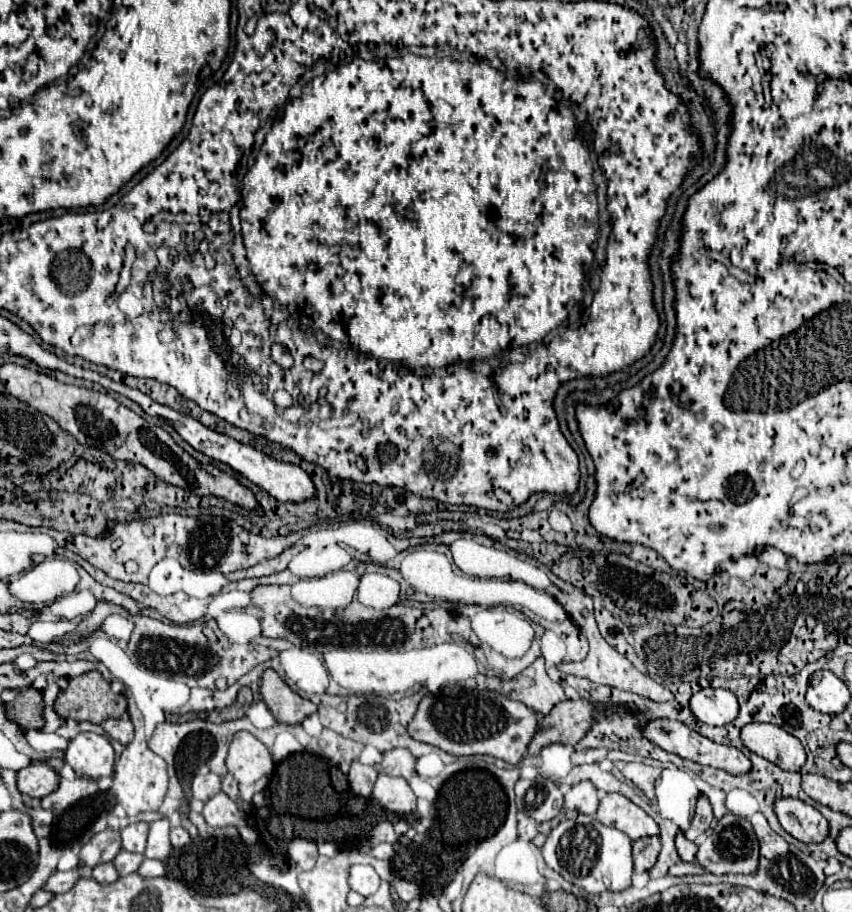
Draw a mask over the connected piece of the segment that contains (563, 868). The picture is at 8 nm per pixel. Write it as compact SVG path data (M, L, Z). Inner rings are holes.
M575 819L561 821L549 833L545 845L541 847L545 863L565 877L569 883L581 887L587 895L601 895L603 891L623 891L631 887L633 841L615 827L607 827L595 819L577 823Z

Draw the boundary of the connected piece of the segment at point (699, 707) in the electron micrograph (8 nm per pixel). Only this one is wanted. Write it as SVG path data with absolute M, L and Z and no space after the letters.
M703 689L695 693L691 709L707 725L727 725L739 715L739 703L727 689Z

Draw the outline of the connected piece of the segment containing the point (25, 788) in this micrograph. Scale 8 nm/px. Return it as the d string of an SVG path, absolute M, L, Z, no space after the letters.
M33 761L17 773L17 789L23 795L35 797L35 799L43 799L45 795L55 791L57 785L59 785L57 773L41 761Z

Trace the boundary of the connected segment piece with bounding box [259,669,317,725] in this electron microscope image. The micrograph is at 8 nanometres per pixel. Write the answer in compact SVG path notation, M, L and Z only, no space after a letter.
M273 669L263 671L259 693L279 723L297 725L317 711L317 705L299 697Z

